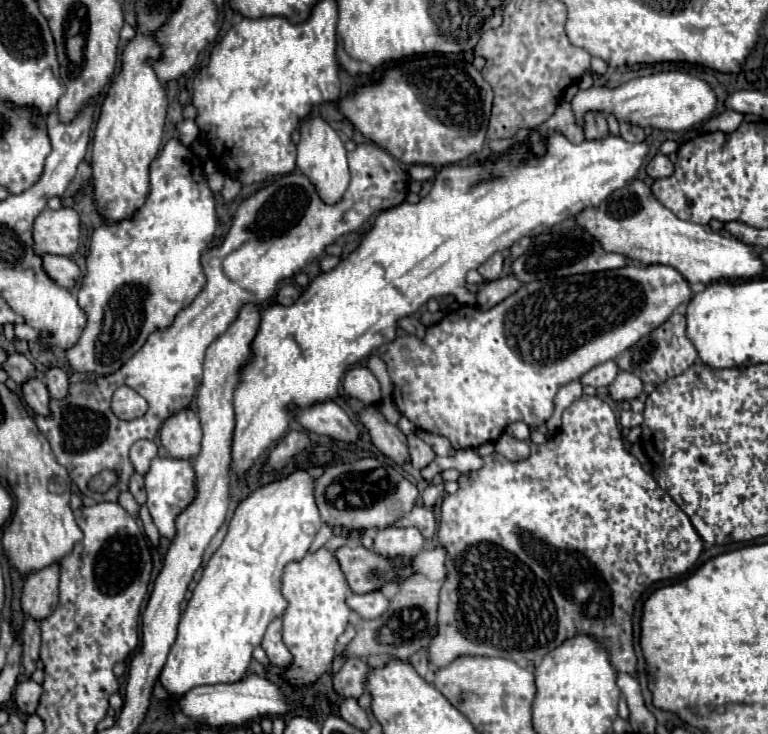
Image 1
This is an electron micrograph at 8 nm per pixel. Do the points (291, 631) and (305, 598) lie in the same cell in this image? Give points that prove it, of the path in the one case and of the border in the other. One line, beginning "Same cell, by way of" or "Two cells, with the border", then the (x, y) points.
Same cell, by way of (292, 611)

